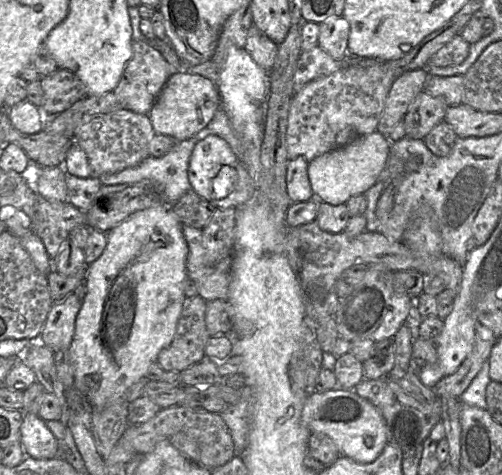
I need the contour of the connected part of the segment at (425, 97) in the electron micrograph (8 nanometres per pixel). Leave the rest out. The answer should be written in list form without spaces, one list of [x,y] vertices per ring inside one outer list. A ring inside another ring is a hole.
[[[424,91],[419,93],[402,119],[405,136],[424,140],[431,129],[443,120],[447,108],[443,99]]]

